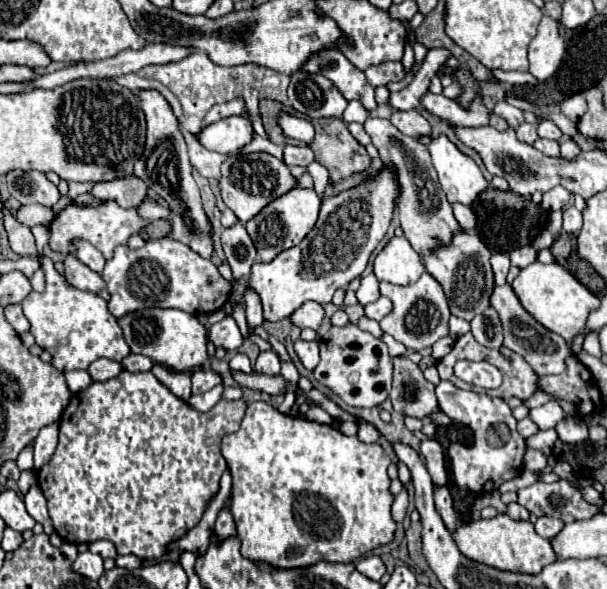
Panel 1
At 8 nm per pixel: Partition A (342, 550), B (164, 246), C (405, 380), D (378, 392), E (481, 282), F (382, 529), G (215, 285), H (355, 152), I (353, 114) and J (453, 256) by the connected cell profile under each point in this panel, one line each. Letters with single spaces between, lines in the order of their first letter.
A F
B G
C
D
E J
H
I

